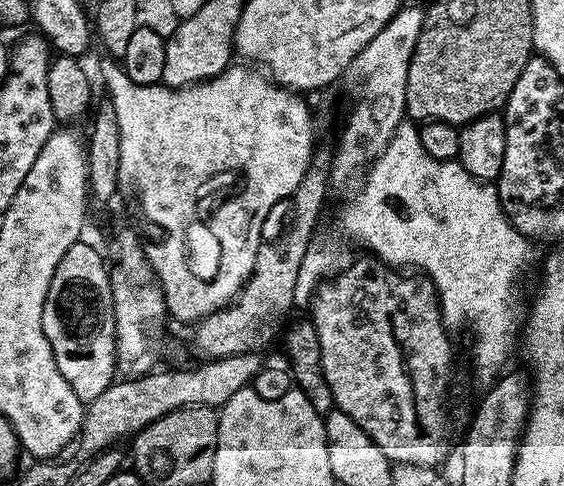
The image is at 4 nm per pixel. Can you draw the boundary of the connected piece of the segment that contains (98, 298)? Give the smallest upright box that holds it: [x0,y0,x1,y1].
[42,242,117,401]

